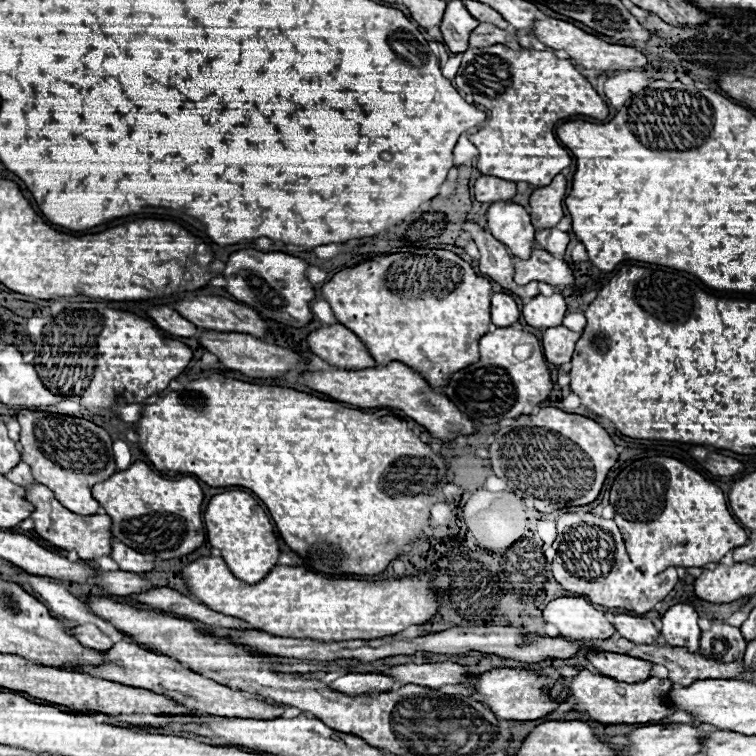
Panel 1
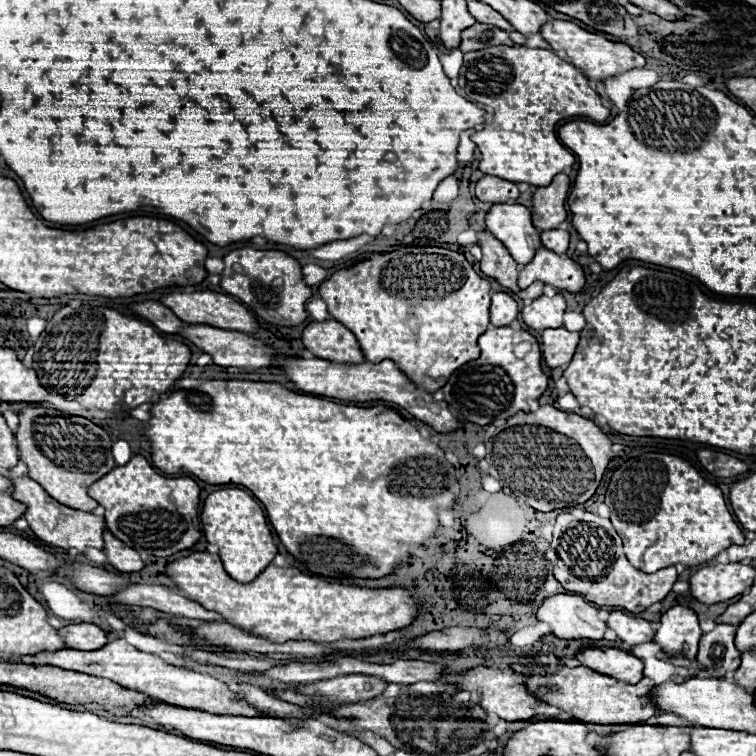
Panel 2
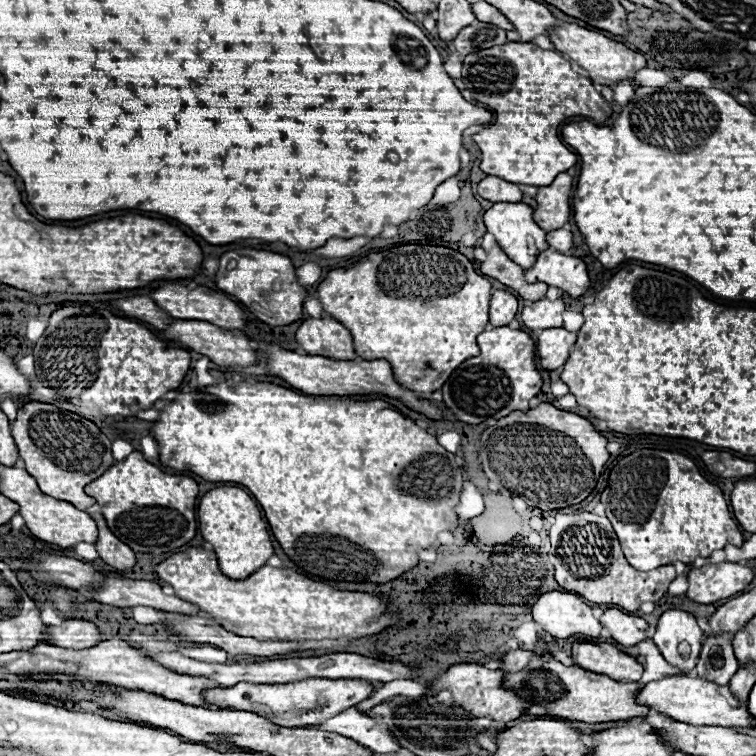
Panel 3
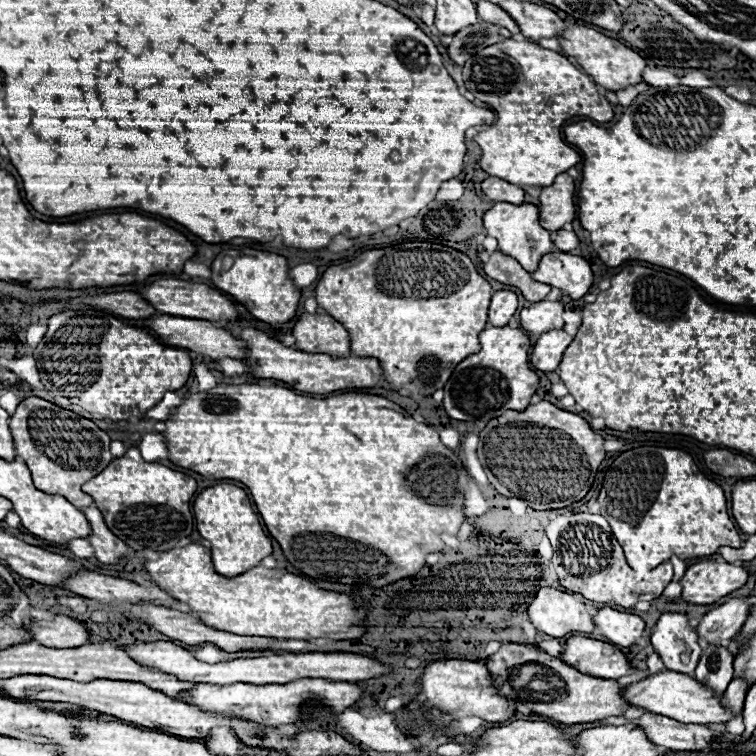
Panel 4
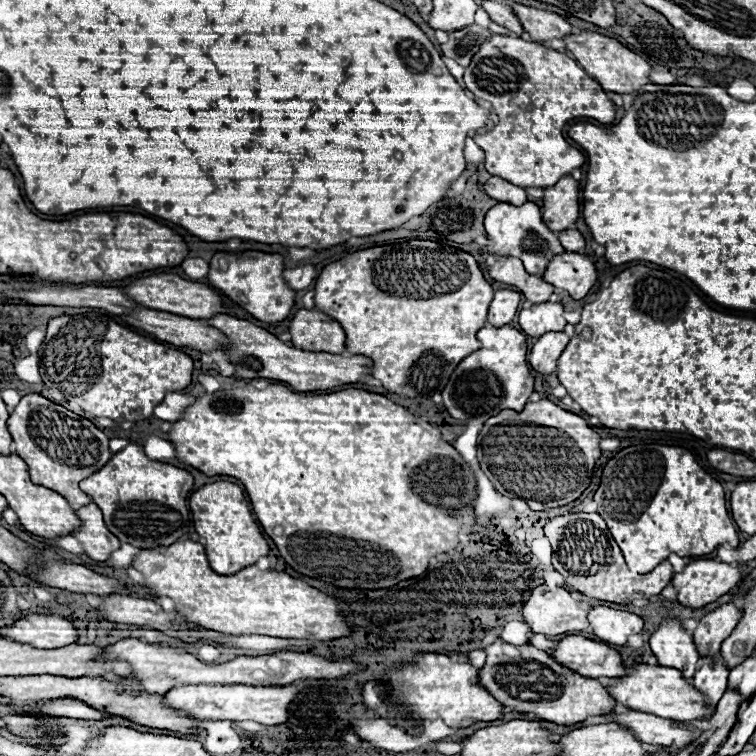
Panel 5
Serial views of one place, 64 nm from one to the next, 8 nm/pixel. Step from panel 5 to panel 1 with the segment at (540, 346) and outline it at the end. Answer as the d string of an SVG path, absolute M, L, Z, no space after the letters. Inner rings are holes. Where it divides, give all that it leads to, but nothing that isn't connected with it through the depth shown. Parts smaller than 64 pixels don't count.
M564 326L546 328L542 336L542 348L544 348L546 360L554 366L562 366L570 362L574 356L574 344L578 338L580 338L578 332L570 332Z

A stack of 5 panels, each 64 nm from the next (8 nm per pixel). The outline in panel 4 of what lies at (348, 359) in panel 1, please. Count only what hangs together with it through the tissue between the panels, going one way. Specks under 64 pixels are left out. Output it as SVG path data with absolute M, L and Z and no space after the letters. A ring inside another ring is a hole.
M302 312L292 328L292 334L296 338L298 350L350 356L350 338L346 328L328 314Z

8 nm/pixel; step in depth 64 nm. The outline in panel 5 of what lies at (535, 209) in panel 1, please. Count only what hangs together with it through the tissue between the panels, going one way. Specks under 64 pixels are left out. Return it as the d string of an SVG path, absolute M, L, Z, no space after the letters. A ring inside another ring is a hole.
M564 176L554 188L544 190L542 218L550 230L562 232L580 218L580 184L578 180Z

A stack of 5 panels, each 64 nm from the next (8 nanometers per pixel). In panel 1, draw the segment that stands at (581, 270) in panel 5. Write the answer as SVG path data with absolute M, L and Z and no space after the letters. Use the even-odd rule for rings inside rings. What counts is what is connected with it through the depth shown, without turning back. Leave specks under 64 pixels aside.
M534 248L528 260L514 258L514 266L514 280L518 286L526 286L532 280L546 282L552 286L574 286L576 282L570 264L562 258L554 258L542 248Z

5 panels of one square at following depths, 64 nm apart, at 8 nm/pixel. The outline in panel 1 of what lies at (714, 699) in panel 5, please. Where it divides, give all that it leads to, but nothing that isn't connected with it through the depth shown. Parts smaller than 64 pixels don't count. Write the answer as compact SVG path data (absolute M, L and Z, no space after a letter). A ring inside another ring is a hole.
M712 620L712 628L708 632L702 632L698 652L702 652L702 656L710 656L714 660L730 664L734 660L742 660L744 650L746 642L742 640L742 634L736 626Z

